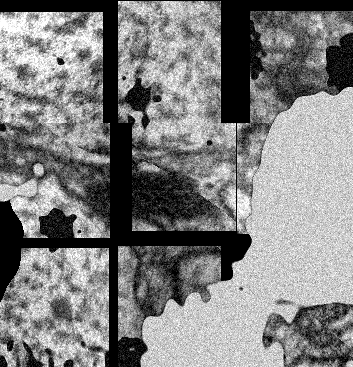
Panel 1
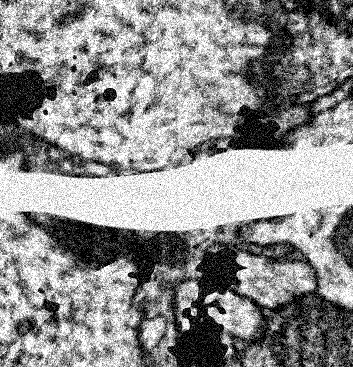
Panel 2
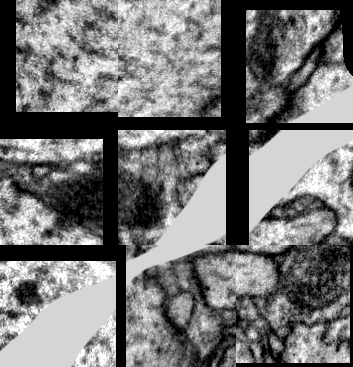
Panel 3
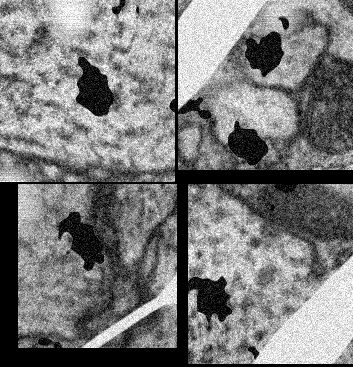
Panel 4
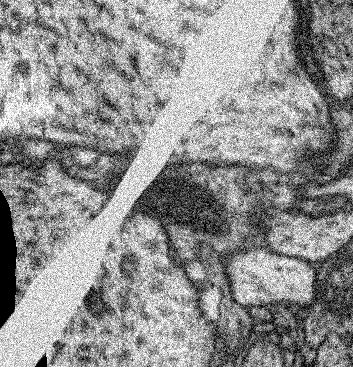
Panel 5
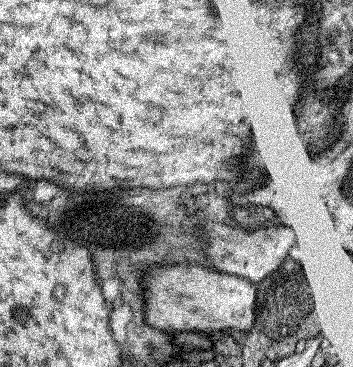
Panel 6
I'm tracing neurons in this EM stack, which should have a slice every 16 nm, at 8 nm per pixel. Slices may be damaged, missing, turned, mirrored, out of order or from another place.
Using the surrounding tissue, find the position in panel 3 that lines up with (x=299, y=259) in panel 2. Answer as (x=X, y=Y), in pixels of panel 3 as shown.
(x=318, y=206)

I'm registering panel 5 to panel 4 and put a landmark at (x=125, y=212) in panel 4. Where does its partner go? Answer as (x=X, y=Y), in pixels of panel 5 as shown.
(x=319, y=45)

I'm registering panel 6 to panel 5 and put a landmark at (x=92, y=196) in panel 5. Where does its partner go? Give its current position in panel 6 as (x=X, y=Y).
(x=42, y=236)

